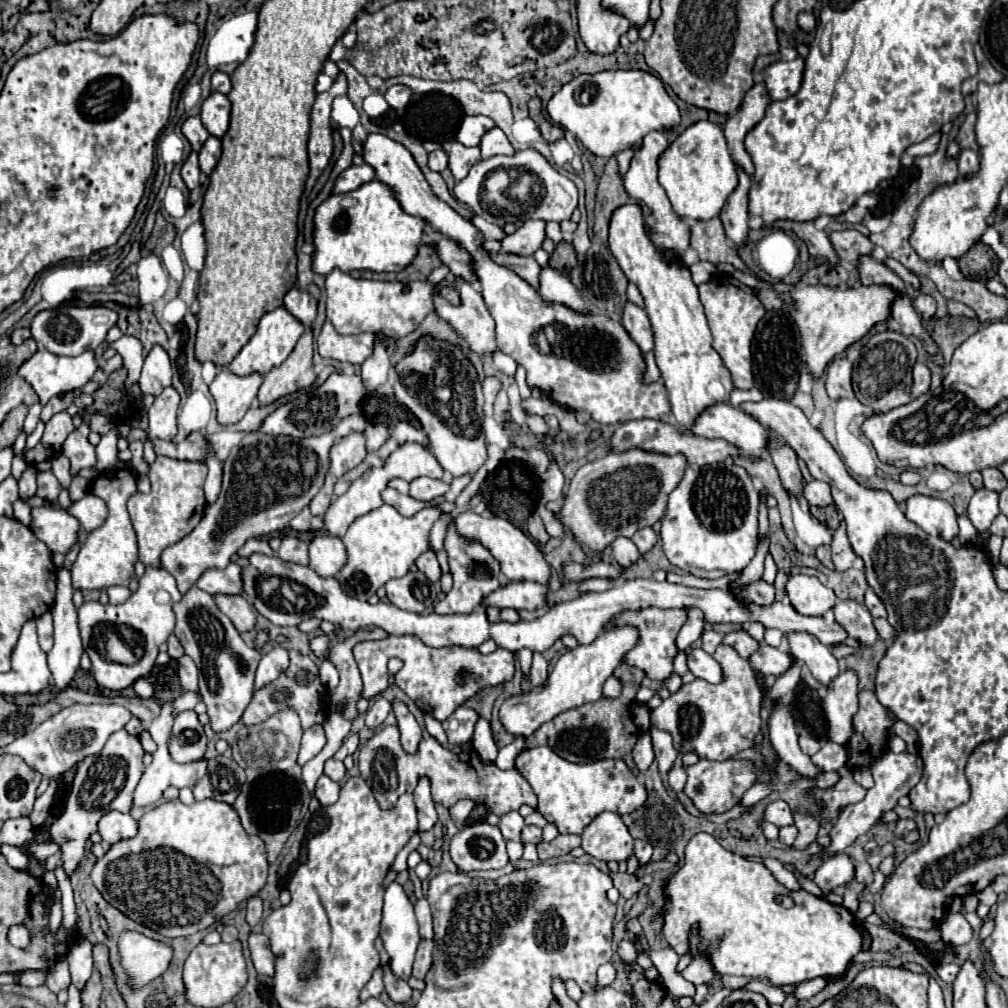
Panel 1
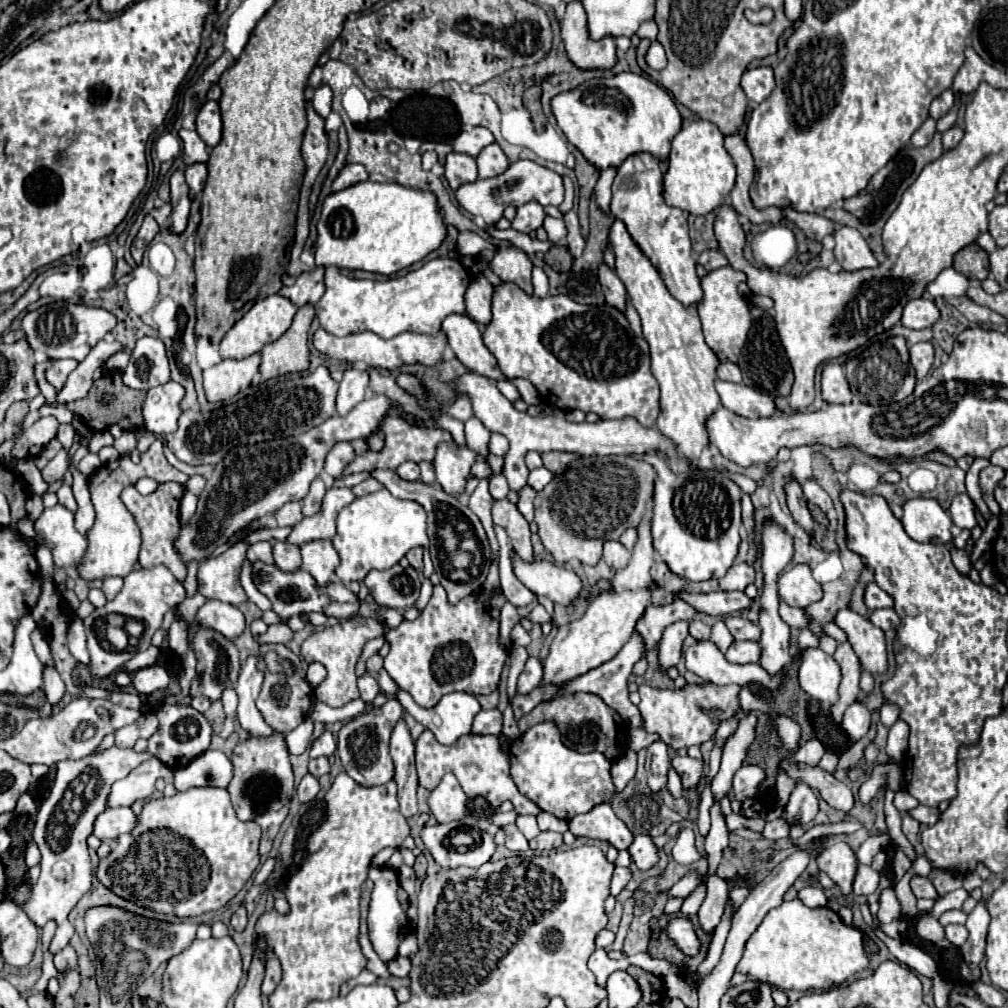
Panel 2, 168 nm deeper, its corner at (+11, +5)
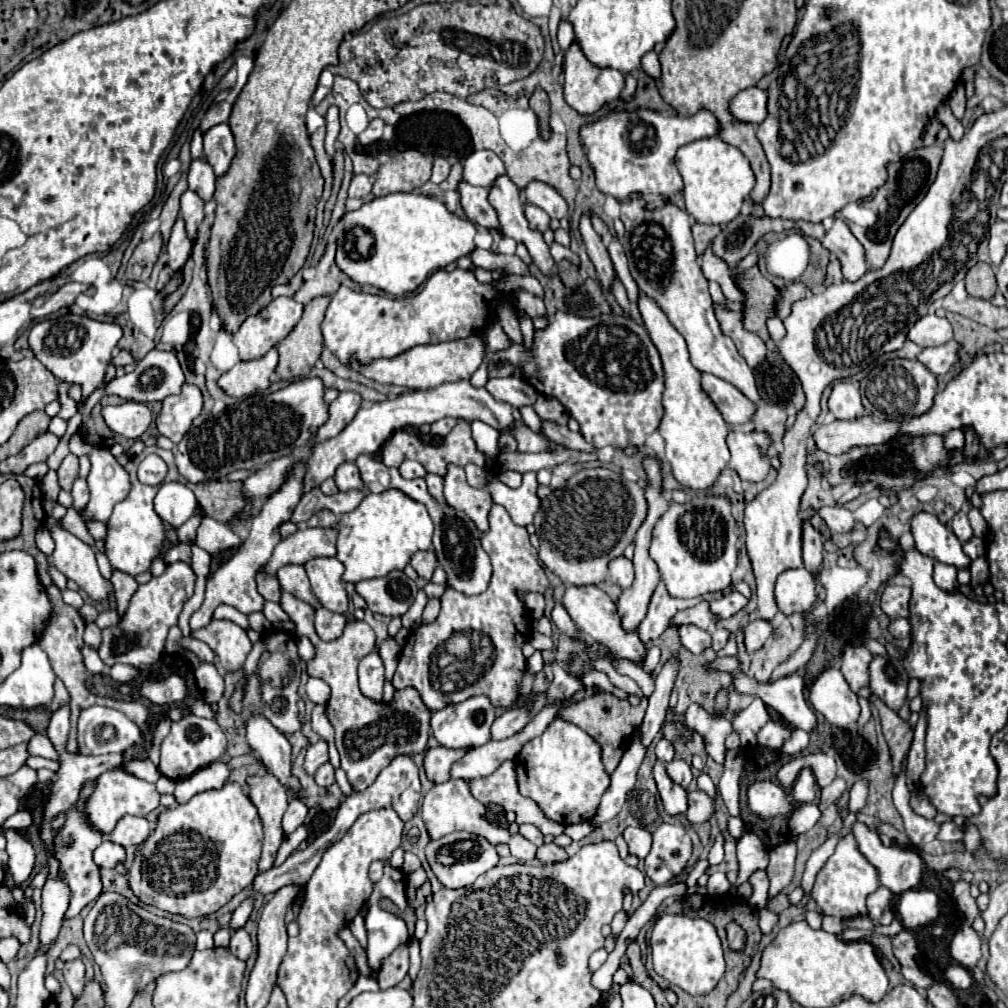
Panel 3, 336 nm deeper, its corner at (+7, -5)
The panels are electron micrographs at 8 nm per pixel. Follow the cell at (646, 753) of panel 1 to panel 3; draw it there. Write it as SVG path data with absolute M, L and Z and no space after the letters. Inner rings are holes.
M666 738L658 740L658 744L656 744L656 756L658 756L660 762L670 762L674 758L674 746L672 746L672 742L666 740Z

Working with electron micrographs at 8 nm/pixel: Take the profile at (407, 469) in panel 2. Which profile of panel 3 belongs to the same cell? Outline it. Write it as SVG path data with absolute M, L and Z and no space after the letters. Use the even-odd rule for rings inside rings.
M404 460L404 464L400 466L400 474L402 474L402 478L412 480L412 478L424 478L426 476L426 470L416 460Z

